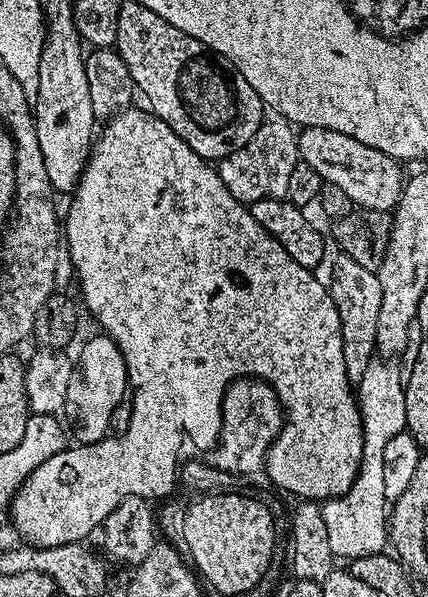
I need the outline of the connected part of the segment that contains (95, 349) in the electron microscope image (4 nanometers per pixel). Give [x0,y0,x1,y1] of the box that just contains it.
[66,335,129,444]

